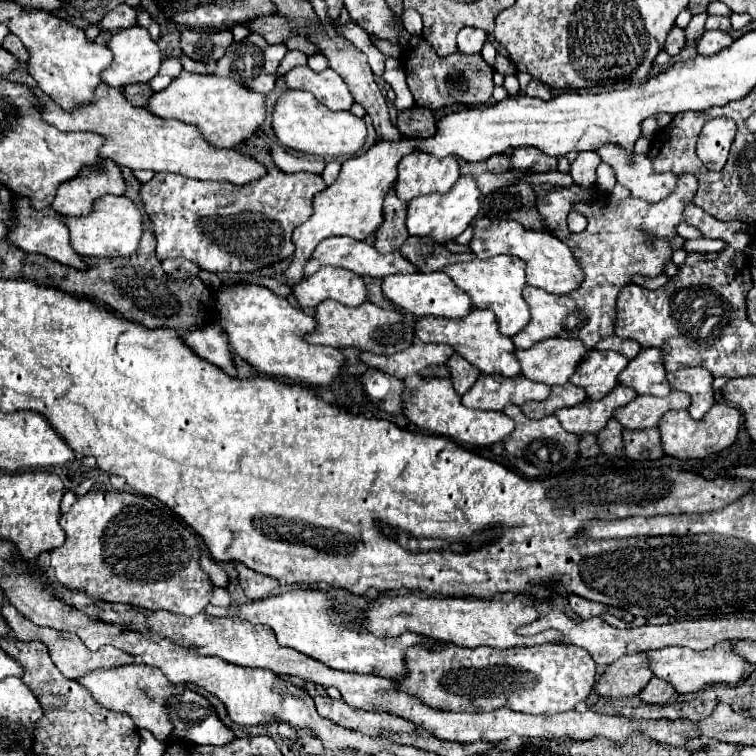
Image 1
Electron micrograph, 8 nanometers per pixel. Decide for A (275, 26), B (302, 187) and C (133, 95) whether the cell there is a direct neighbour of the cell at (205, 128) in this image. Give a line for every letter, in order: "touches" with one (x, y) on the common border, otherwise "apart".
A: apart
B: touches (239, 143)
C: touches (148, 99)

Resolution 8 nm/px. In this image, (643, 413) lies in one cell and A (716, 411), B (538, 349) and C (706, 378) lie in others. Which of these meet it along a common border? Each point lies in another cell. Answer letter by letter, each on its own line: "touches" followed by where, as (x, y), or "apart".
A: touches (668, 411)
B: apart
C: touches (686, 396)

